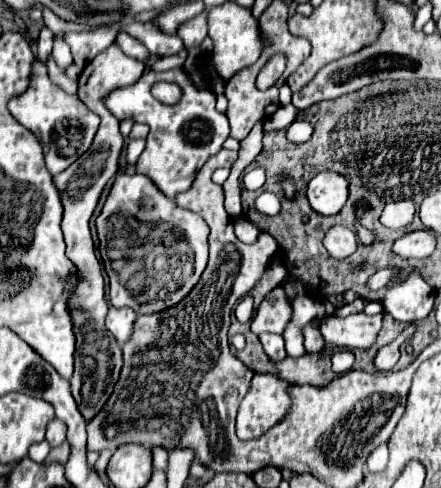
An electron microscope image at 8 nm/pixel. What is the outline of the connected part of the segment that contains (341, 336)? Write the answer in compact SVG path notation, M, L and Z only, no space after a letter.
M357 313L357 315L351 315L351 317L343 317L339 319L339 331L335 331L335 345L337 347L345 347L345 349L365 349L365 347L371 347L375 343L375 337L379 333L383 325L383 315L365 315L365 313Z

